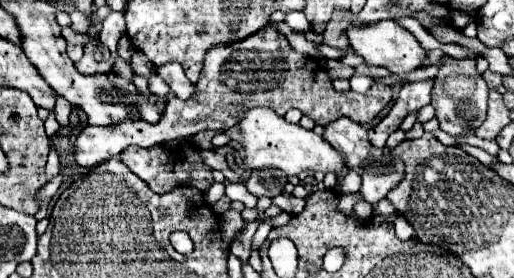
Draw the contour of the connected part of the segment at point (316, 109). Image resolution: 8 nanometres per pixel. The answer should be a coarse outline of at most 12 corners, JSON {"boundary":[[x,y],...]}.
{"boundary":[[277,26],[211,48],[197,94],[157,124],[85,126],[77,166],[237,124],[237,108],[297,108],[367,124],[393,90],[337,92]]}

